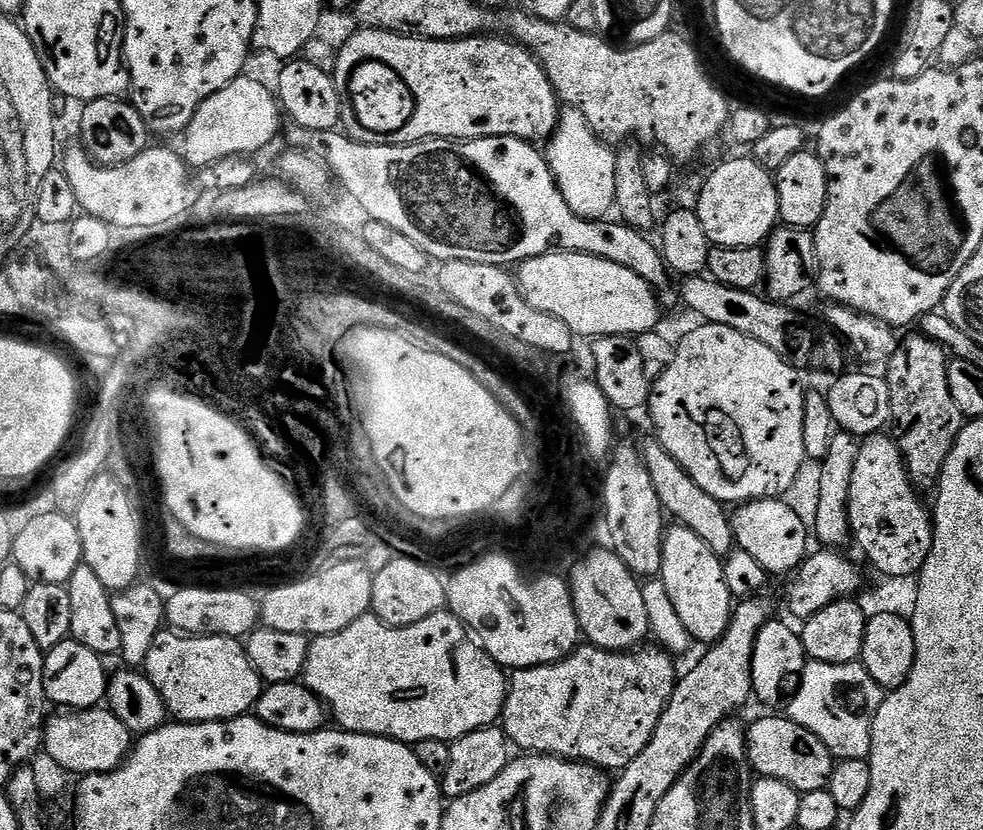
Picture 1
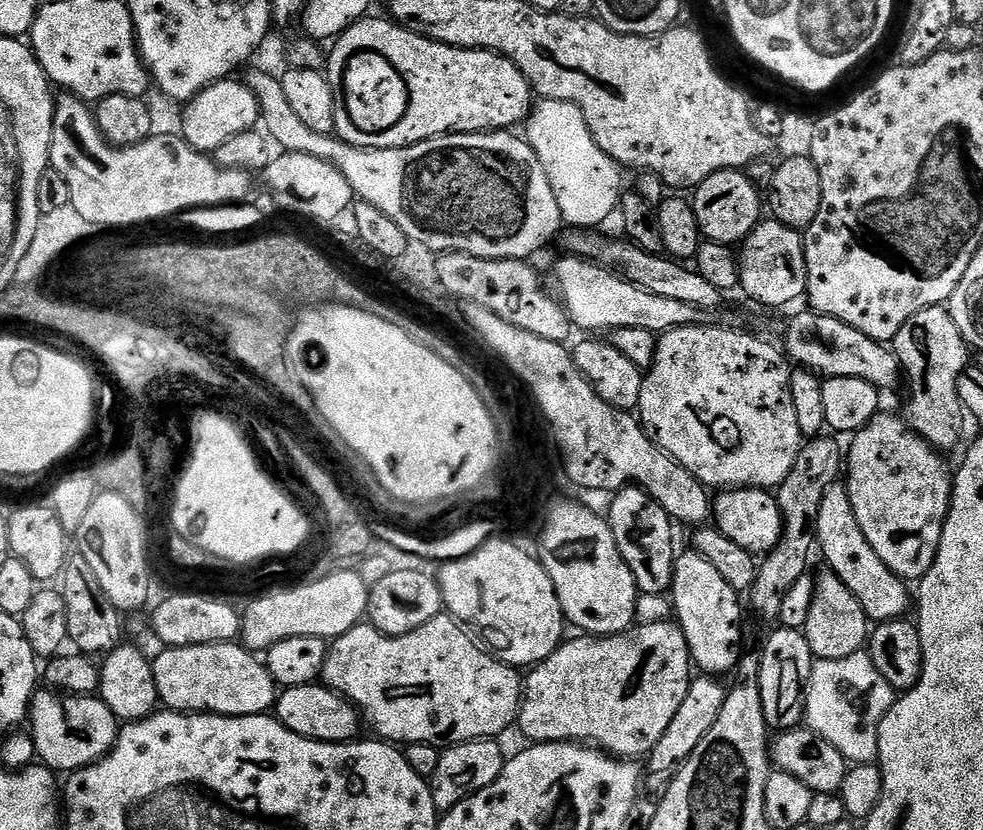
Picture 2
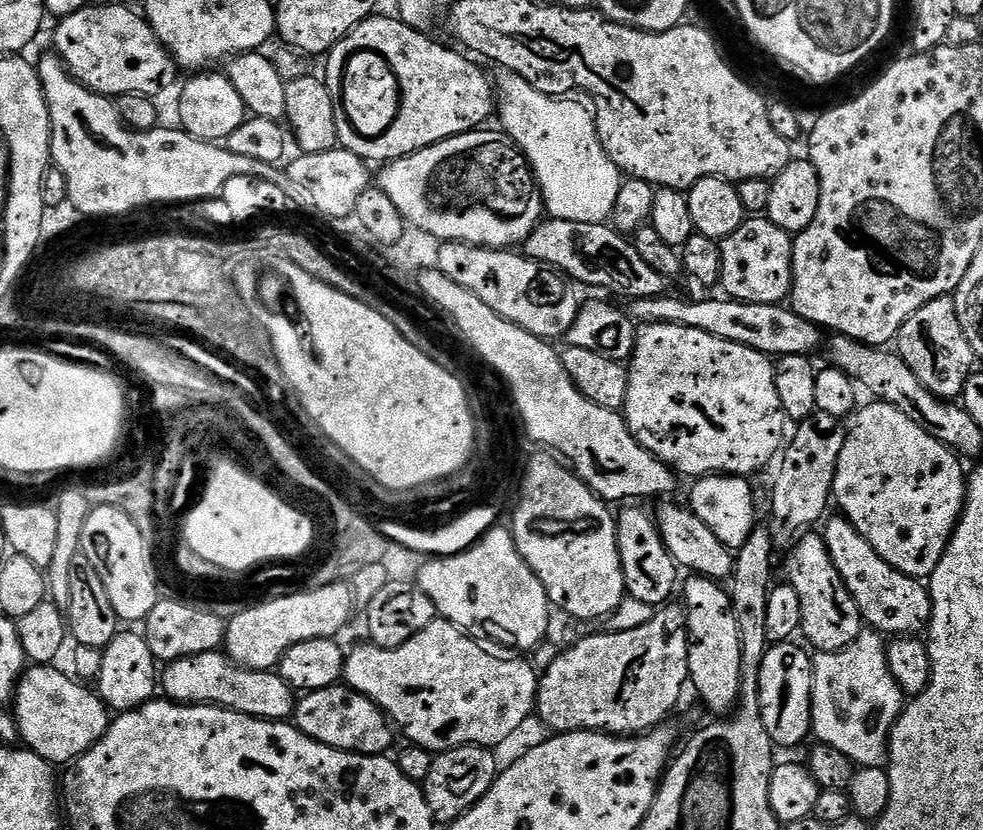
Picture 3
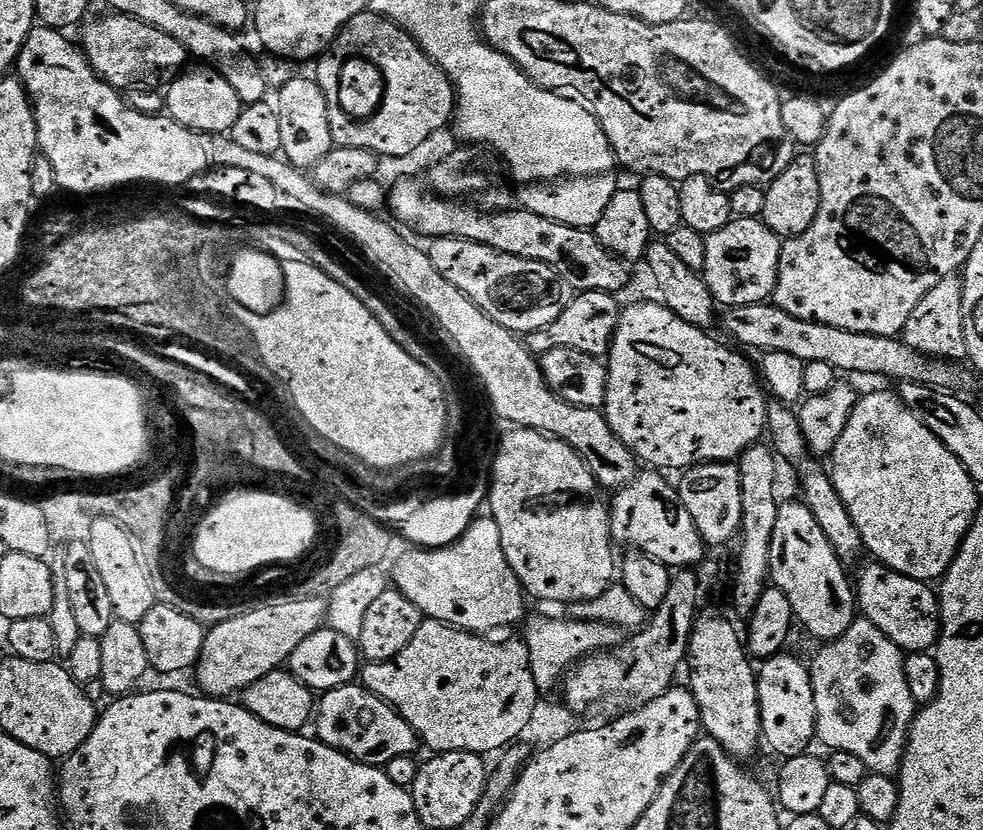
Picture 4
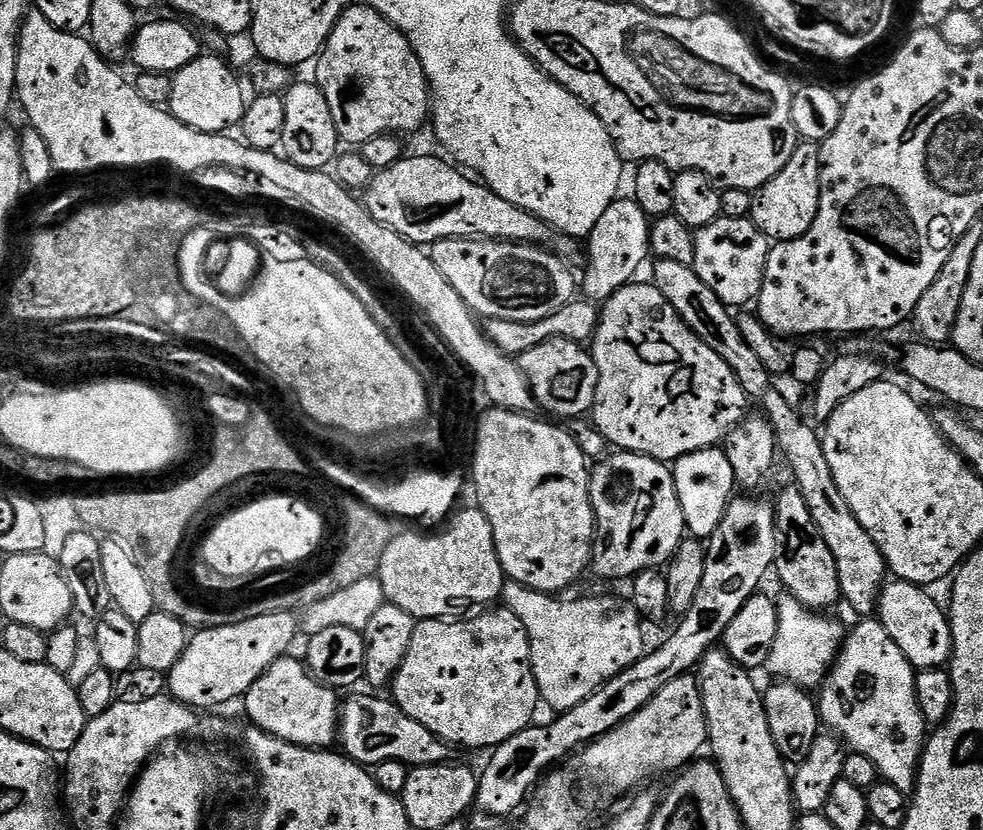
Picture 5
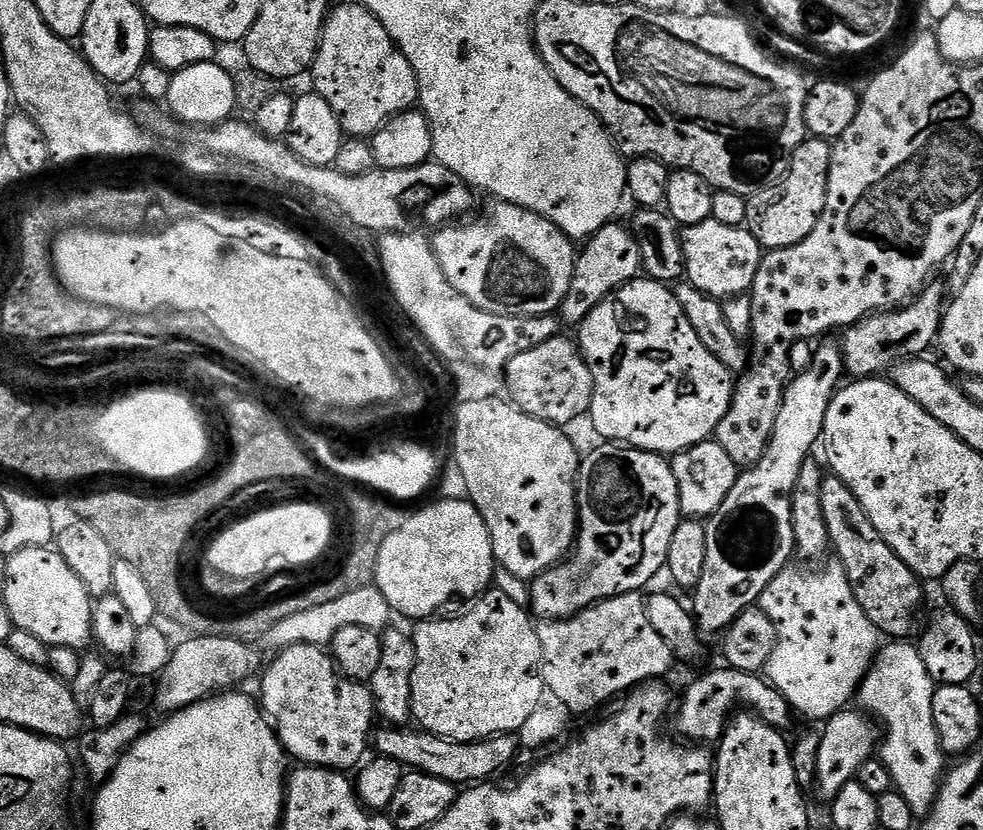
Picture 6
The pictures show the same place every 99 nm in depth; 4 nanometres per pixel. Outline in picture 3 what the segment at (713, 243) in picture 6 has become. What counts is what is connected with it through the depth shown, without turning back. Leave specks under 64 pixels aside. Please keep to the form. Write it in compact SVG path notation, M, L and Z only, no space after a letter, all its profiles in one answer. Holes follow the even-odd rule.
M756 214L745 219L734 234L725 240L719 241L720 245L720 283L724 288L725 297L750 302L751 304L784 304L789 299L792 290L792 241L793 237L774 222L770 222L763 215Z

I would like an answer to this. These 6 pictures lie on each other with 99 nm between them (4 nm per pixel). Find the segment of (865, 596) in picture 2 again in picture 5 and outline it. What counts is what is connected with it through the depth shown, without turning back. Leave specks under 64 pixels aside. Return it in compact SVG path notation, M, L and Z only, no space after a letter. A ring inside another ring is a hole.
M893 579L885 583L878 605L878 619L886 634L894 638L898 650L906 654L906 658L917 670L940 670L951 661L952 658L952 621L949 613L940 609L940 604L931 596L927 587L919 584L911 584L905 580Z

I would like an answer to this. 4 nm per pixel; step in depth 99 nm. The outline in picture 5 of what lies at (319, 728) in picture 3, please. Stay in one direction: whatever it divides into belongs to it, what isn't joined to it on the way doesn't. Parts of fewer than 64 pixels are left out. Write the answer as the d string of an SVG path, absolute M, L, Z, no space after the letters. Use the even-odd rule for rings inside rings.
M368 694L372 696L352 696L347 701L343 701L340 709L340 727L338 729L338 744L342 749L343 755L349 760L365 766L375 766L382 762L402 762L412 768L418 766L434 766L435 764L446 764L453 759L453 749L444 741L434 735L422 722L414 722L400 707L391 699L385 698L380 694Z

